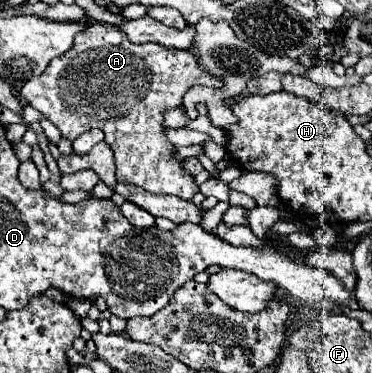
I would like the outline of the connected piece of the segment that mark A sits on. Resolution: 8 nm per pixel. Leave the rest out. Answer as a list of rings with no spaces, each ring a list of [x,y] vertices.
[[[90,24],[76,34],[74,46],[66,54],[20,88],[20,98],[40,110],[70,142],[80,136],[80,130],[100,128],[114,152],[118,182],[140,186],[152,194],[174,194],[190,200],[198,186],[182,170],[180,160],[172,158],[174,146],[162,134],[162,112],[180,106],[182,96],[194,84],[212,88],[224,85],[198,66],[190,50],[132,44],[118,26]]]

